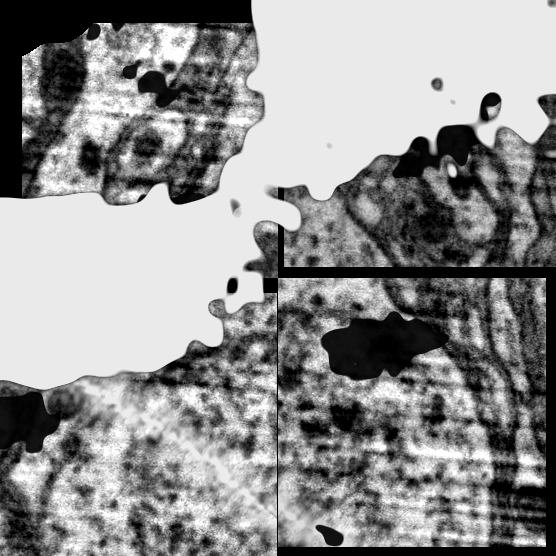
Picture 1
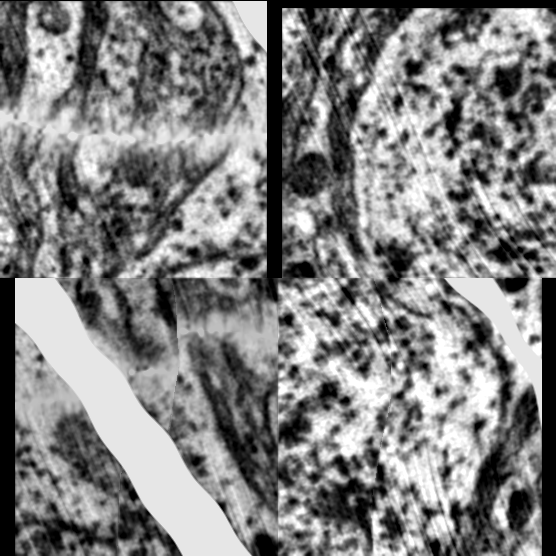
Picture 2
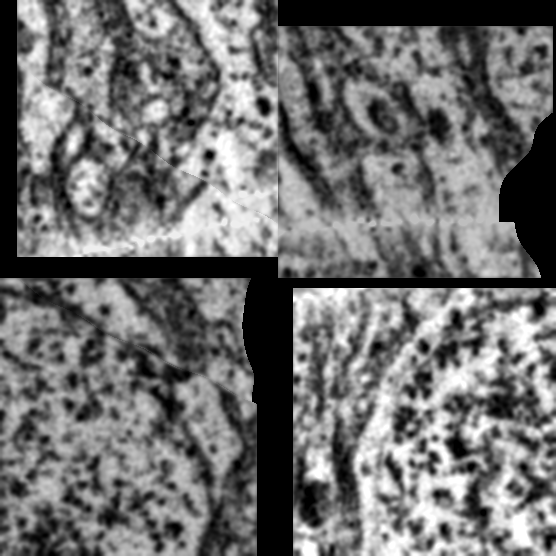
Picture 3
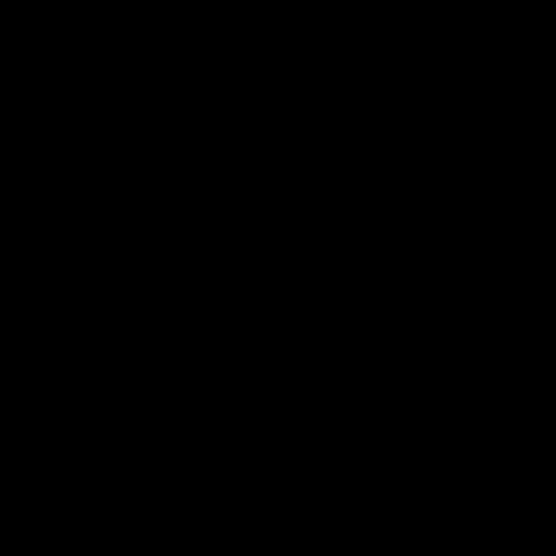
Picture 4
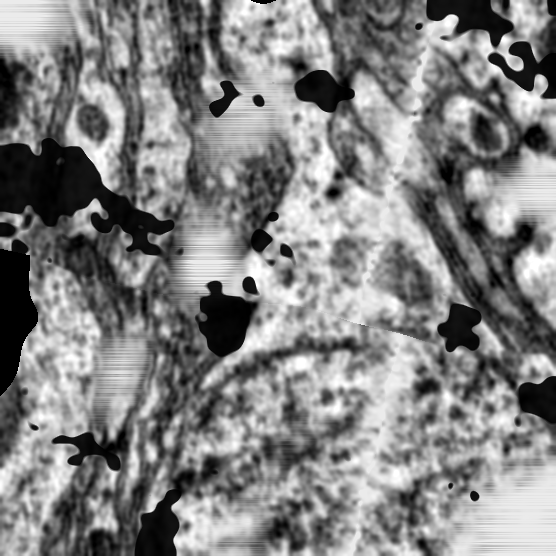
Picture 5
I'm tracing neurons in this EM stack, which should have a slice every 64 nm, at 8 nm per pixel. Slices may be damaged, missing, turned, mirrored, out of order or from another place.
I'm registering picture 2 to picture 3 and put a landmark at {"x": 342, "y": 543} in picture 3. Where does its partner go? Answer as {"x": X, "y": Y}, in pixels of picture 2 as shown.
{"x": 339, "y": 214}

